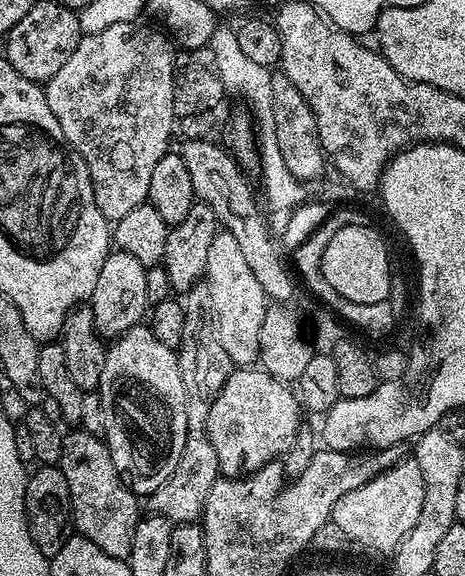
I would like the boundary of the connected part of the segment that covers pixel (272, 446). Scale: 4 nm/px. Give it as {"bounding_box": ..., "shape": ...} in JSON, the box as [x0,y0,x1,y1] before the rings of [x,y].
{"bounding_box":[205,369,303,476],"shape":[[[234,369],[227,377],[219,397],[215,397],[205,418],[205,435],[215,447],[215,457],[219,461],[219,472],[222,476],[251,475],[263,465],[280,460],[291,449],[297,432],[303,426],[303,411],[299,406],[298,396],[285,387],[288,386],[282,380],[267,374],[264,369]]]}

